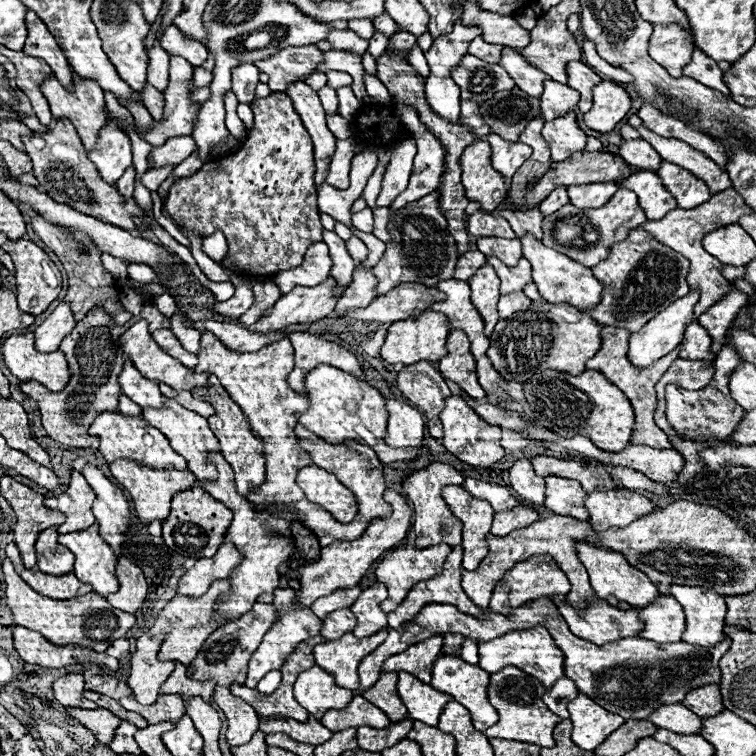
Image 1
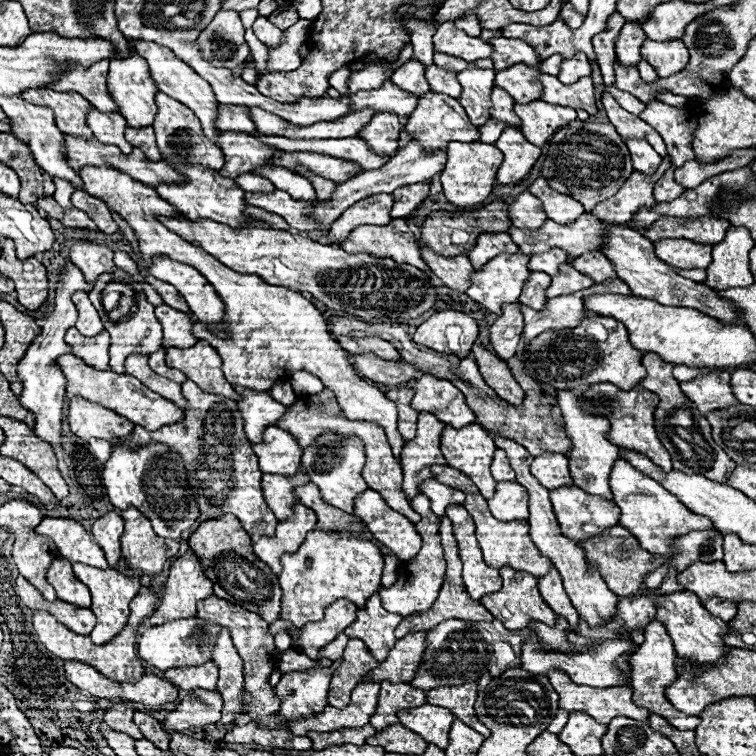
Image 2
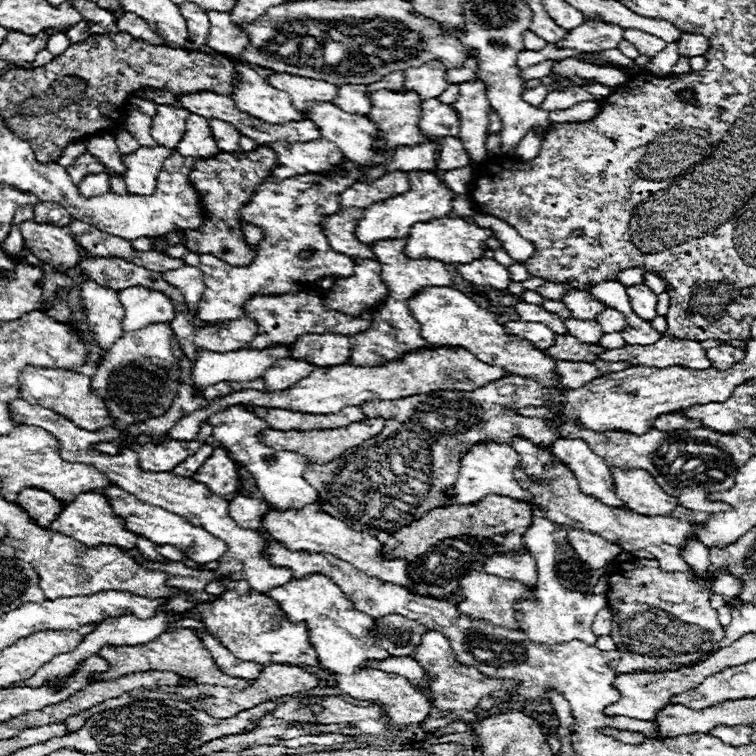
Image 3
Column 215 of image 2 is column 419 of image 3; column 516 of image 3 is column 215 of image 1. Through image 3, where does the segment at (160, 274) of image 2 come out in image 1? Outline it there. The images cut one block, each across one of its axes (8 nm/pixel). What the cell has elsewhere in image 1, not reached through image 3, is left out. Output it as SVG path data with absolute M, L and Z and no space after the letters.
M210 332L202 334L198 366L194 370L216 374L220 384L228 390L230 398L244 410L250 420L252 430L264 440L264 456L266 456L266 482L246 498L252 504L290 504L302 500L304 494L296 484L296 474L300 468L310 466L310 456L298 448L298 438L294 436L296 412L304 412L308 408L308 398L290 390L286 378L294 366L294 350L288 338L282 342L272 342L254 354L236 354L224 348L224 344Z

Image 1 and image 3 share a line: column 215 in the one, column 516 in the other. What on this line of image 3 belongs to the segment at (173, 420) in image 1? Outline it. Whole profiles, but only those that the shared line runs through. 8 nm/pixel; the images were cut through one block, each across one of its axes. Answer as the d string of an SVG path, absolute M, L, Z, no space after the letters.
M514 438L512 448L520 456L520 464L514 468L514 476L522 482L522 488L532 494L534 502L544 512L544 516L550 518L554 524L602 534L602 538L606 538L608 542L620 542L622 550L626 552L646 550L660 562L660 570L694 574L694 570L680 556L680 550L682 546L686 546L688 540L696 540L698 530L704 524L678 520L670 516L666 518L664 516L642 516L630 510L618 510L618 508L606 506L604 502L598 502L596 498L582 494L578 488L576 476L568 470L566 464L554 458L548 450L534 446L526 438Z

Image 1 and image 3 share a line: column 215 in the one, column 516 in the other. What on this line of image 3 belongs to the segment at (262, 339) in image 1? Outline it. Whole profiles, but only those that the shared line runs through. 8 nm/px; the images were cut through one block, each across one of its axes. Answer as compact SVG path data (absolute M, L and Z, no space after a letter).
M508 322L508 324L504 324L504 326L506 326L506 330L508 330L510 334L516 334L516 336L520 336L520 338L530 340L530 342L532 342L536 348L540 348L540 350L550 348L550 346L554 344L554 338L556 338L556 334L554 334L548 326L538 324L538 322L522 322L522 324Z

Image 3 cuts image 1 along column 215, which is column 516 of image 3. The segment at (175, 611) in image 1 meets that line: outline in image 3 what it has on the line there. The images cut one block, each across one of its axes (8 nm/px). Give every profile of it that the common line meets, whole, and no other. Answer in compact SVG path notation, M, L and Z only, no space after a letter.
M474 572L460 580L460 592L466 596L464 602L458 604L458 610L470 618L486 618L496 626L506 626L516 630L516 602L522 598L530 598L530 590L514 580L504 580L486 572Z

